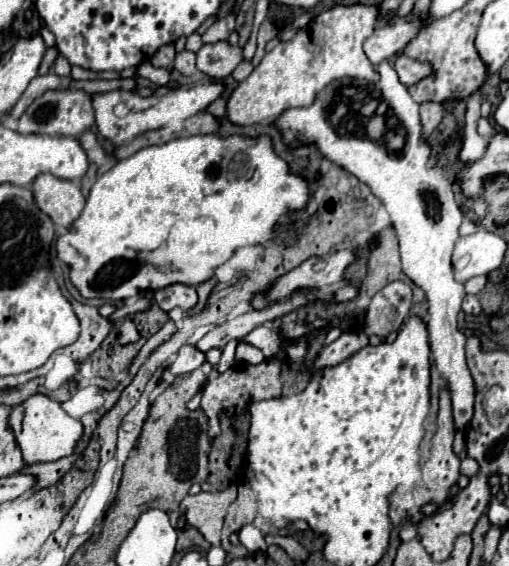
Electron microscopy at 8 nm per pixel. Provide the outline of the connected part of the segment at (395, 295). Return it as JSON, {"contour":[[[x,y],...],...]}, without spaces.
{"contour":[[[392,282],[382,288],[370,302],[366,312],[366,328],[368,336],[376,334],[386,338],[390,332],[396,332],[404,320],[408,318],[412,304],[412,290],[404,282]]]}

